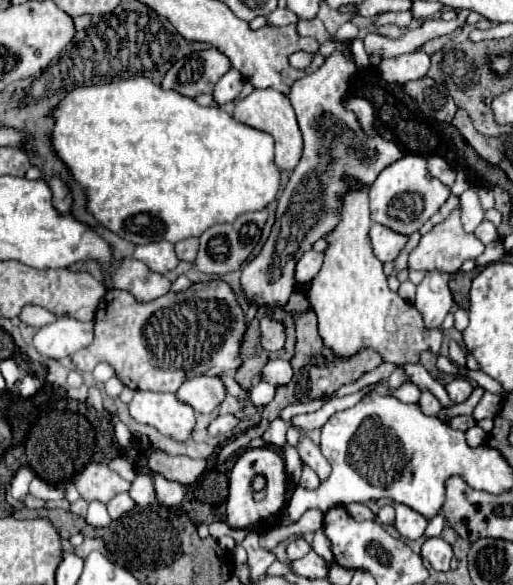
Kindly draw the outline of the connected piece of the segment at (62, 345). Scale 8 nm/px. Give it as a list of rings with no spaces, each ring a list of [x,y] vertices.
[[[59,317],[55,323],[41,327],[33,339],[33,347],[51,359],[69,357],[89,343],[93,343],[93,319],[79,321],[73,317]]]

